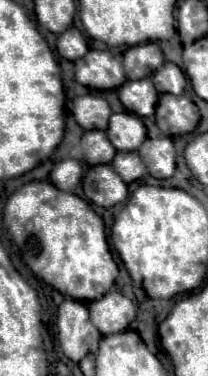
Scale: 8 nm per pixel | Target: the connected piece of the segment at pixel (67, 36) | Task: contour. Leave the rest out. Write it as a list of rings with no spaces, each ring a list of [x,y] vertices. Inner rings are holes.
[[[70,27],[62,35],[58,35],[56,49],[58,49],[60,57],[70,59],[70,61],[76,61],[76,59],[84,57],[84,53],[88,53],[86,39],[84,39],[84,35],[76,27]]]

